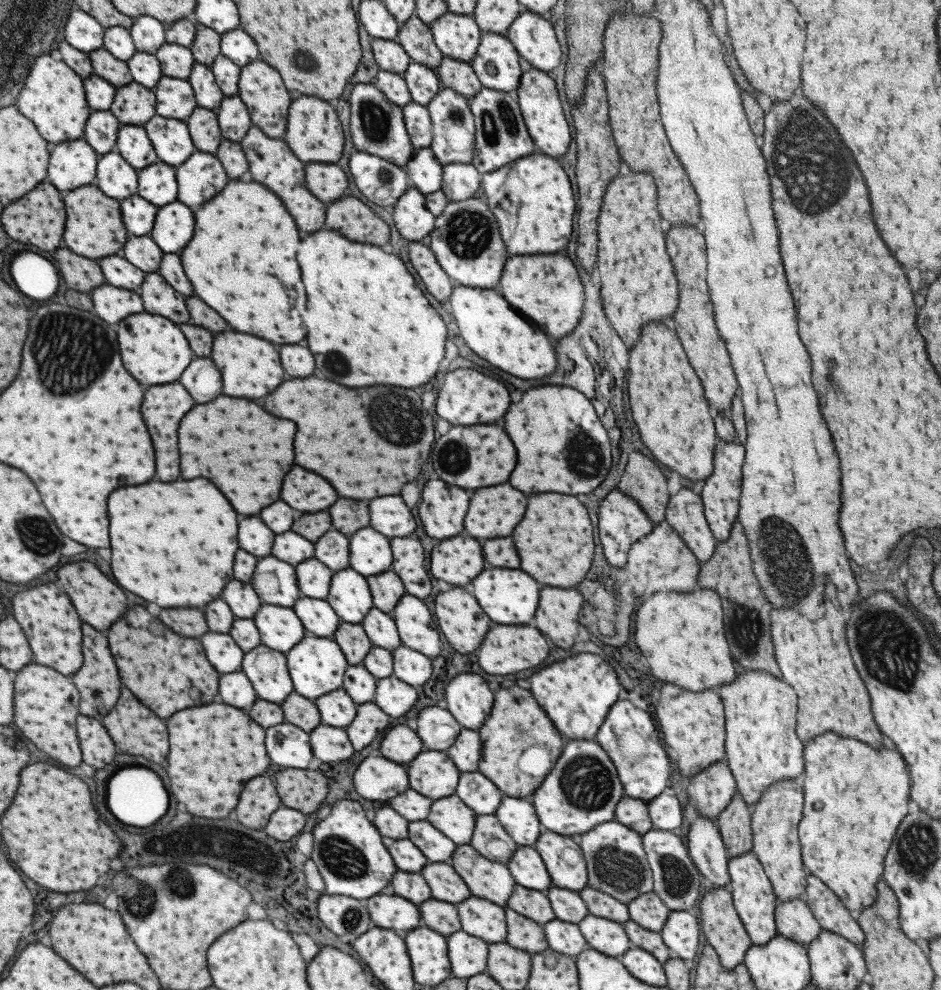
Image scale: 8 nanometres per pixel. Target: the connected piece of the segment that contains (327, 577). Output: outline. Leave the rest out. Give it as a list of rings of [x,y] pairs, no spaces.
[[[309,558],[295,566],[297,586],[301,590],[301,596],[323,600],[327,596],[331,580],[331,570],[325,568],[315,558]]]

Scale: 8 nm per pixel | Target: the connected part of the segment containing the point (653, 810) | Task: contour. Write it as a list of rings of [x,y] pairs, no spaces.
[[[663,792],[646,805],[653,829],[673,830],[681,824],[681,806],[673,794]]]

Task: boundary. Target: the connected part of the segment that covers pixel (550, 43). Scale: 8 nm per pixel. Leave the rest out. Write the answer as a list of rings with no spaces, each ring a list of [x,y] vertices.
[[[529,11],[519,13],[504,34],[517,54],[533,68],[547,73],[559,64],[559,42],[544,16]]]

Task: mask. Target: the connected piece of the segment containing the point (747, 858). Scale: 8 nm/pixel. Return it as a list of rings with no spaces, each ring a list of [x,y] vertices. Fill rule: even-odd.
[[[749,850],[737,857],[728,857],[727,870],[729,884],[727,887],[731,893],[732,906],[738,914],[743,928],[749,937],[750,944],[761,945],[767,943],[771,937],[778,934],[774,924],[773,911],[777,900],[757,857]]]

